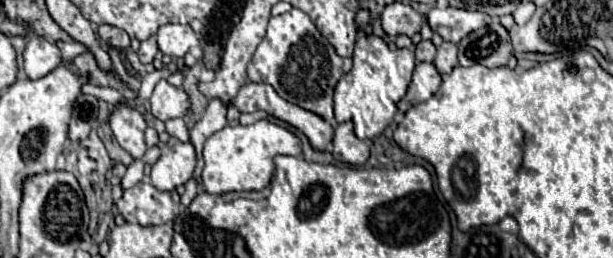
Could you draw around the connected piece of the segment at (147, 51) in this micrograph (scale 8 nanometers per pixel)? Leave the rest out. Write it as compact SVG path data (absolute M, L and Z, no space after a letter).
M155 36L147 38L145 42L141 42L141 48L139 48L137 54L139 54L139 58L141 58L143 64L153 62L153 58L155 58L155 54L157 54L157 40L155 40Z

